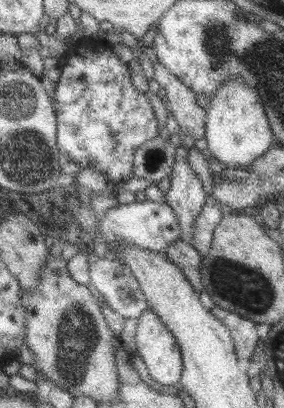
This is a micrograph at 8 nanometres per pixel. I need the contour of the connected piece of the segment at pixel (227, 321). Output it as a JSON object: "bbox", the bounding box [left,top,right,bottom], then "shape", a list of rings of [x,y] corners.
{"bbox":[210,305,258,362],"shape":[[[216,305],[210,311],[229,329],[237,356],[248,362],[258,343],[256,324]]]}

